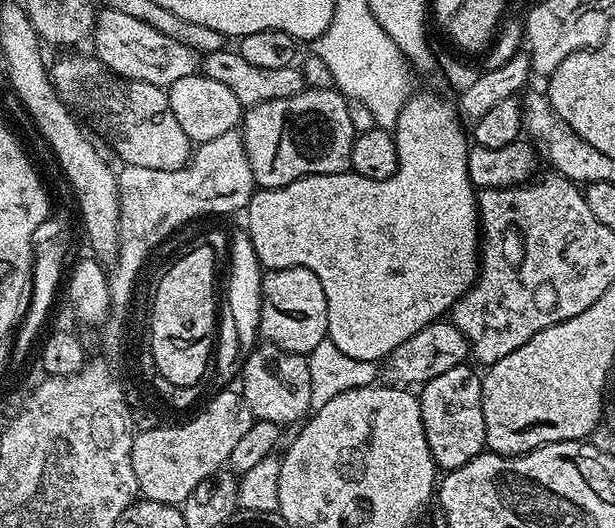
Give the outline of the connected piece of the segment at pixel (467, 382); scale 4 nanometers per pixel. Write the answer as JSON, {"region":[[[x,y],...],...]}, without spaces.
{"region":[[[468,363],[450,367],[450,371],[442,371],[442,375],[424,382],[419,390],[422,427],[426,431],[426,443],[430,443],[430,455],[437,470],[457,469],[485,452],[486,419],[482,419],[482,377],[475,371]]]}

